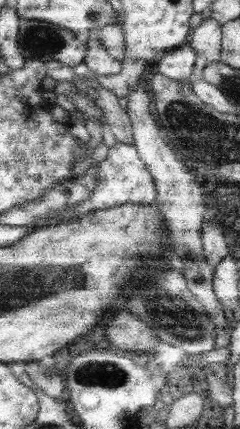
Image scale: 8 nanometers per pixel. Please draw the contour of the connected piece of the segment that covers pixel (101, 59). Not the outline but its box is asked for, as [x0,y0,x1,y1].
[84,28,122,76]

